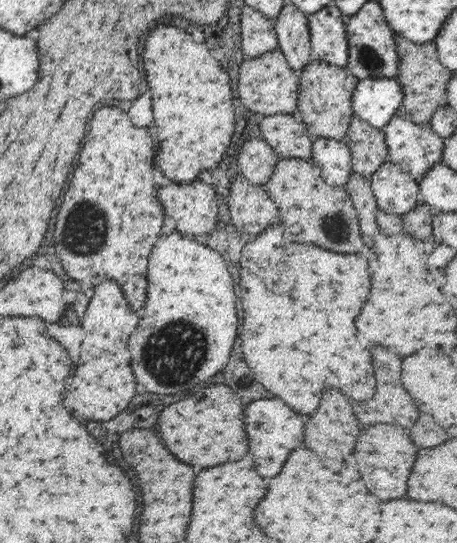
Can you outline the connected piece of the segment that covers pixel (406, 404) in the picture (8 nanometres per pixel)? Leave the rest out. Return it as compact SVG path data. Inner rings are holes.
M372 350L372 362L374 362L374 370L376 370L376 386L375 393L372 398L368 399L368 402L354 402L354 414L358 416L360 422L370 422L370 424L380 424L380 422L386 422L386 424L398 424L402 428L408 428L416 422L418 418L418 406L416 401L412 400L409 392L406 392L406 388L402 386L400 382L400 356L396 352L386 352L386 350L380 350L380 352L374 352Z

